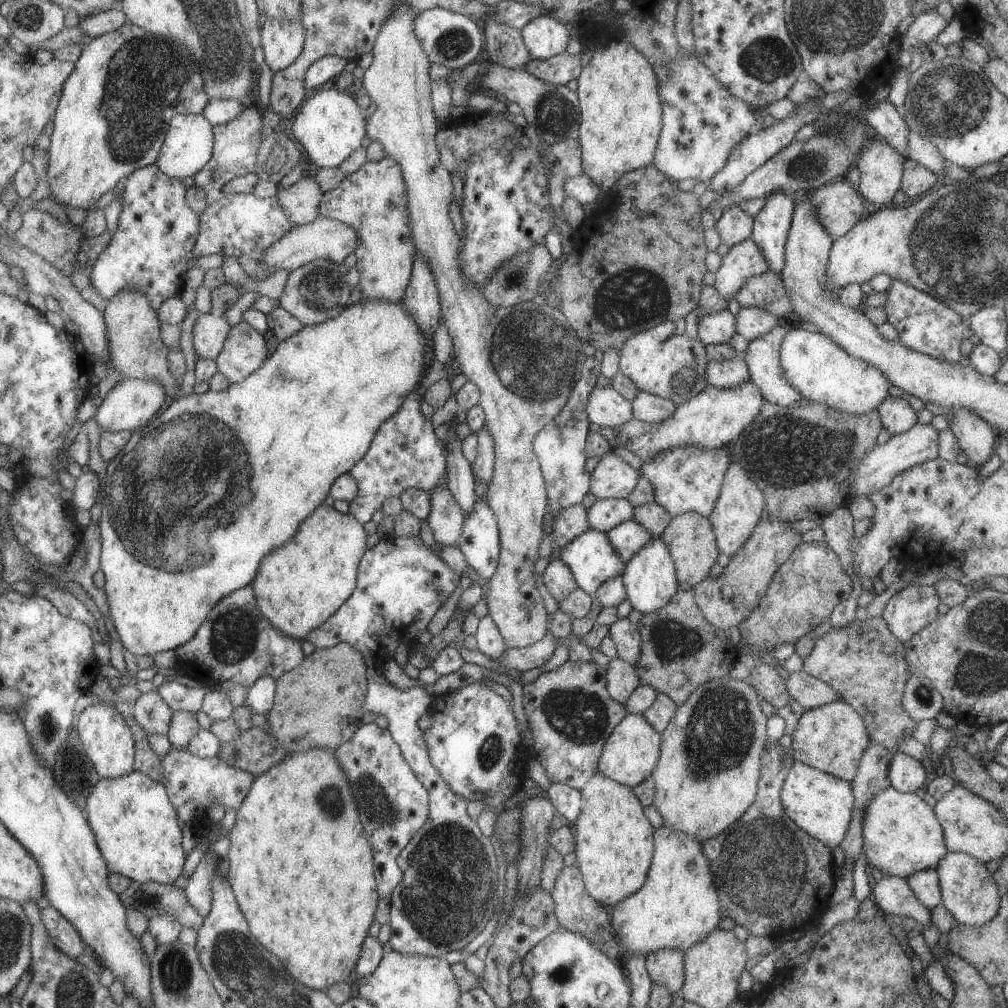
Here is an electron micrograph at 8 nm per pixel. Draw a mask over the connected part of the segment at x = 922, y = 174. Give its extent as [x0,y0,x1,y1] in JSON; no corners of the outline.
[896,158,937,210]

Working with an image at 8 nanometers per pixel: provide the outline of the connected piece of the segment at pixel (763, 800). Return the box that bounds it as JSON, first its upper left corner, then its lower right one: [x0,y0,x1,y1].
[700,741,835,940]

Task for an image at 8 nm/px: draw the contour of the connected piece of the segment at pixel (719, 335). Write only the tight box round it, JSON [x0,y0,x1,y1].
[697,309,735,346]

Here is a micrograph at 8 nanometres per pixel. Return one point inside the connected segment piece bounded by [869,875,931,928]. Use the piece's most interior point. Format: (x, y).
(892, 895)

